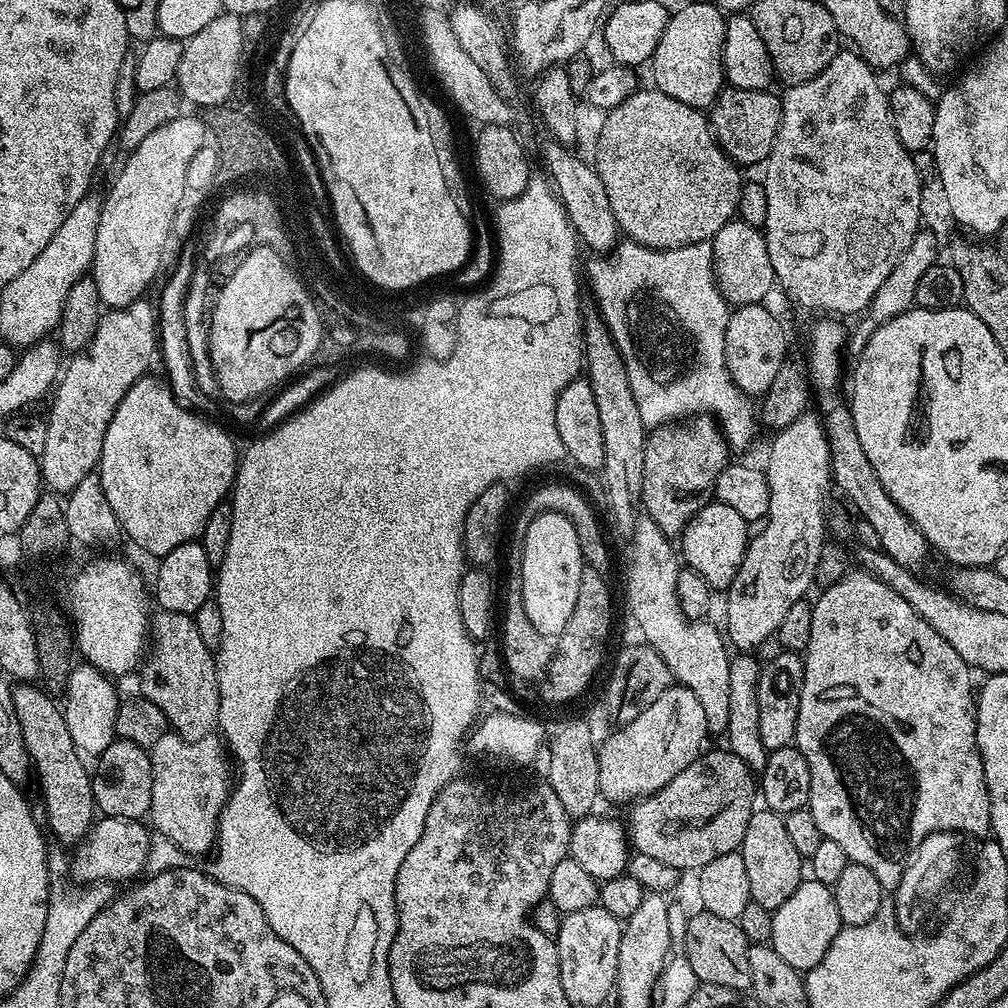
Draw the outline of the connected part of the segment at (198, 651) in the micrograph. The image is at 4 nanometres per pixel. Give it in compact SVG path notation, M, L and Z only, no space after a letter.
M157 611L150 620L150 643L138 669L139 695L146 697L186 742L213 735L218 728L220 691L213 649L202 642L195 619L187 612Z

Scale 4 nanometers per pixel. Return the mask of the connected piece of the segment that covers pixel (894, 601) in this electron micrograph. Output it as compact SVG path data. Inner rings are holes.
M849 570L845 576L838 582L834 582L834 586L823 589L819 594L820 597L814 600L812 604L812 617L810 618L810 642L808 647L802 653L804 662L804 680L800 683L800 701L798 702L798 726L796 727L795 747L800 749L800 753L806 758L806 766L810 766L810 798L808 799L808 809L814 814L814 822L818 822L818 830L822 830L822 834L826 840L830 842L838 842L838 846L842 846L842 850L846 850L849 861L858 866L866 866L866 870L874 873L874 878L878 878L878 882L883 886L885 893L892 894L902 880L905 865L908 864L910 857L916 852L919 844L927 835L940 831L952 831L969 836L987 837L992 831L992 815L990 814L990 794L986 786L986 778L984 777L984 763L980 757L980 747L976 741L976 696L974 695L974 684L972 688L973 669L962 660L957 650L954 650L942 635L930 626L930 622L926 622L922 618L922 614L918 614L918 610L914 610L914 606L910 606L910 602L906 602L906 598L902 598L902 594L896 594L894 590L882 582L871 572L867 570Z

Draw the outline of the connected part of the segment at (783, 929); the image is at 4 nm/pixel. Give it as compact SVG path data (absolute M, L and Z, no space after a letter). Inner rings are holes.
M811 878L801 879L798 890L794 890L794 894L790 894L790 898L782 902L782 906L775 908L772 921L772 948L778 950L782 959L798 970L818 966L826 950L830 950L830 942L834 942L842 927L831 887Z

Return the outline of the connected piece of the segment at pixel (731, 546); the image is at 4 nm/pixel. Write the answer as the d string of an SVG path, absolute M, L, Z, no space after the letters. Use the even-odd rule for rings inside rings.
M719 502L705 503L698 510L698 514L690 518L690 522L678 537L678 552L683 563L702 574L702 578L706 578L712 589L727 590L734 582L746 554L750 539L748 523L731 506Z

